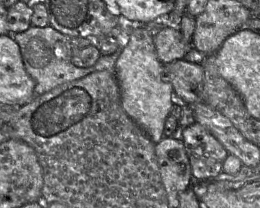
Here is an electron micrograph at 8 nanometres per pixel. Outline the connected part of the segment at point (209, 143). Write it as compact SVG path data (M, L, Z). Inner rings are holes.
M195 122L184 128L182 141L194 182L211 182L223 172L229 153L204 126Z

